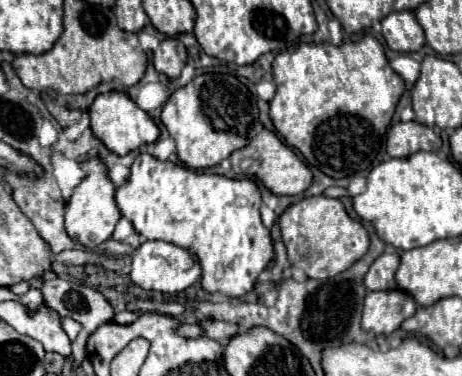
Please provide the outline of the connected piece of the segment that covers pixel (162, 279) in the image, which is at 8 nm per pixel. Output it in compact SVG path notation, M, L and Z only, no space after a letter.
M147 240L137 248L137 252L131 258L129 278L133 280L133 284L137 284L143 290L177 294L177 292L183 292L185 288L189 288L195 280L199 280L199 276L201 276L201 268L199 268L199 262L195 260L195 256L169 242L161 242L161 240L149 242Z

